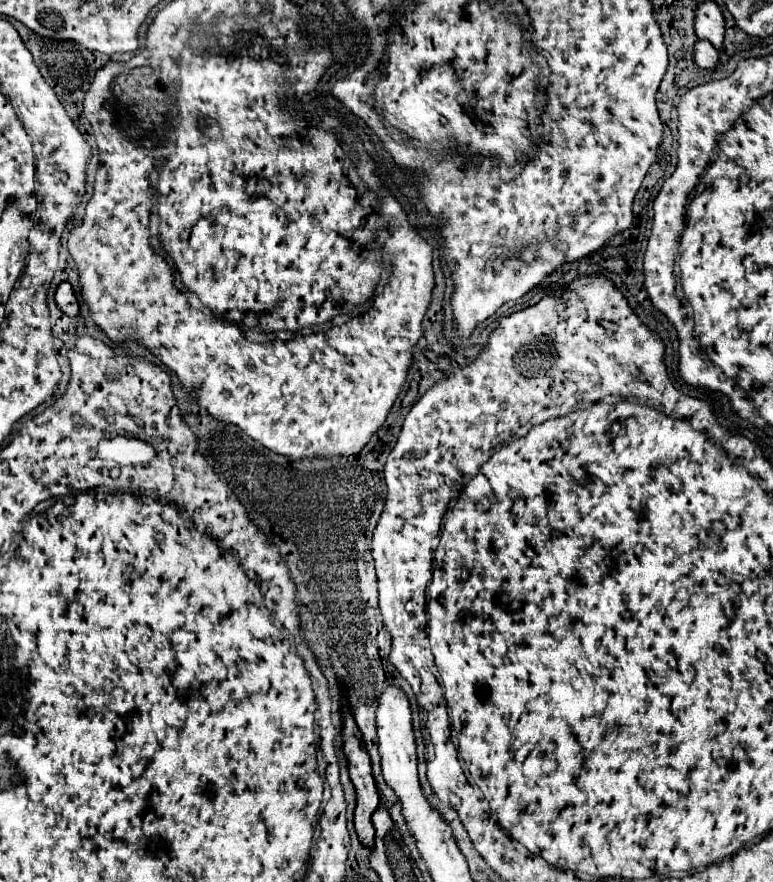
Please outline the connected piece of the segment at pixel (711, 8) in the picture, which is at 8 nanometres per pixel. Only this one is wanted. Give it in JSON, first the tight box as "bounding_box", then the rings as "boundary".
{"bounding_box":[694,1,724,49],"boundary":[[[704,1],[696,9],[694,31],[698,39],[710,41],[716,49],[722,47],[724,41],[724,17],[714,1]]]}

